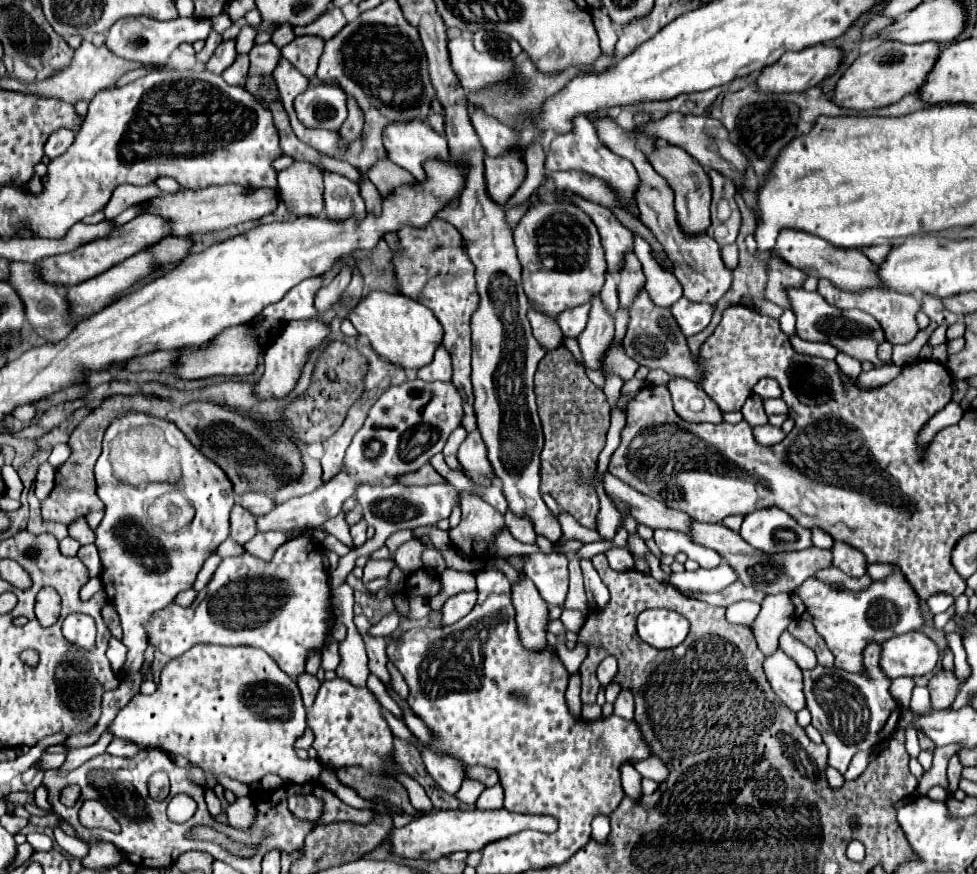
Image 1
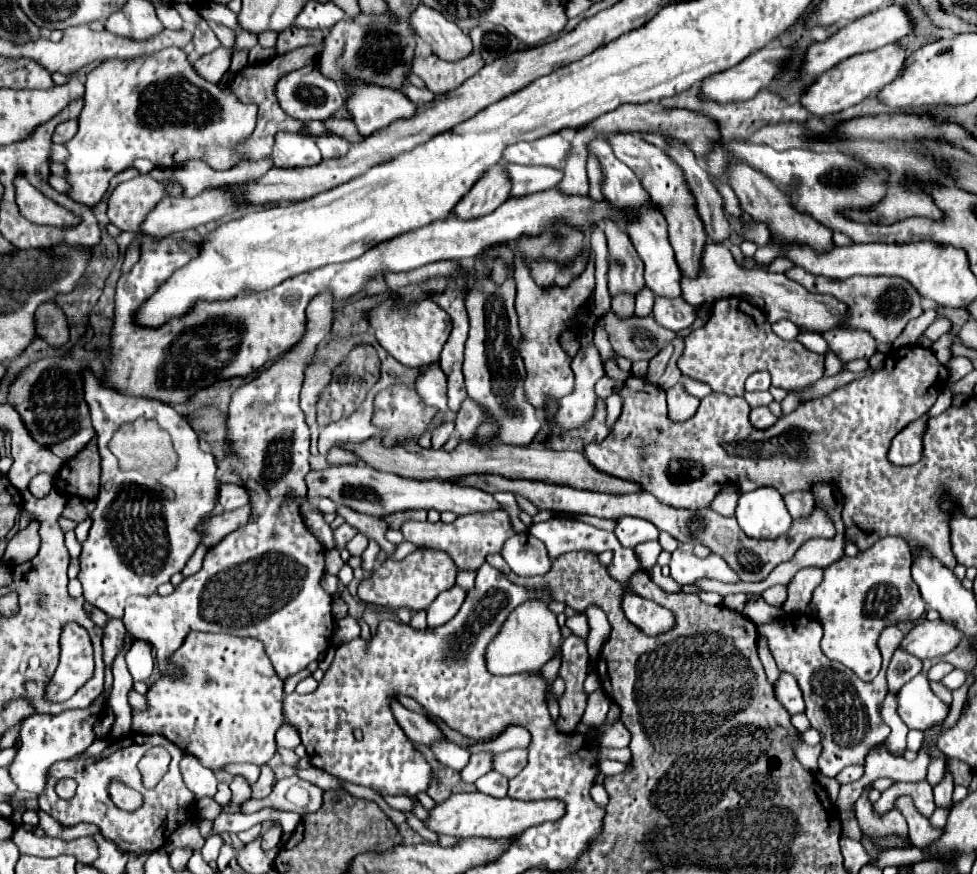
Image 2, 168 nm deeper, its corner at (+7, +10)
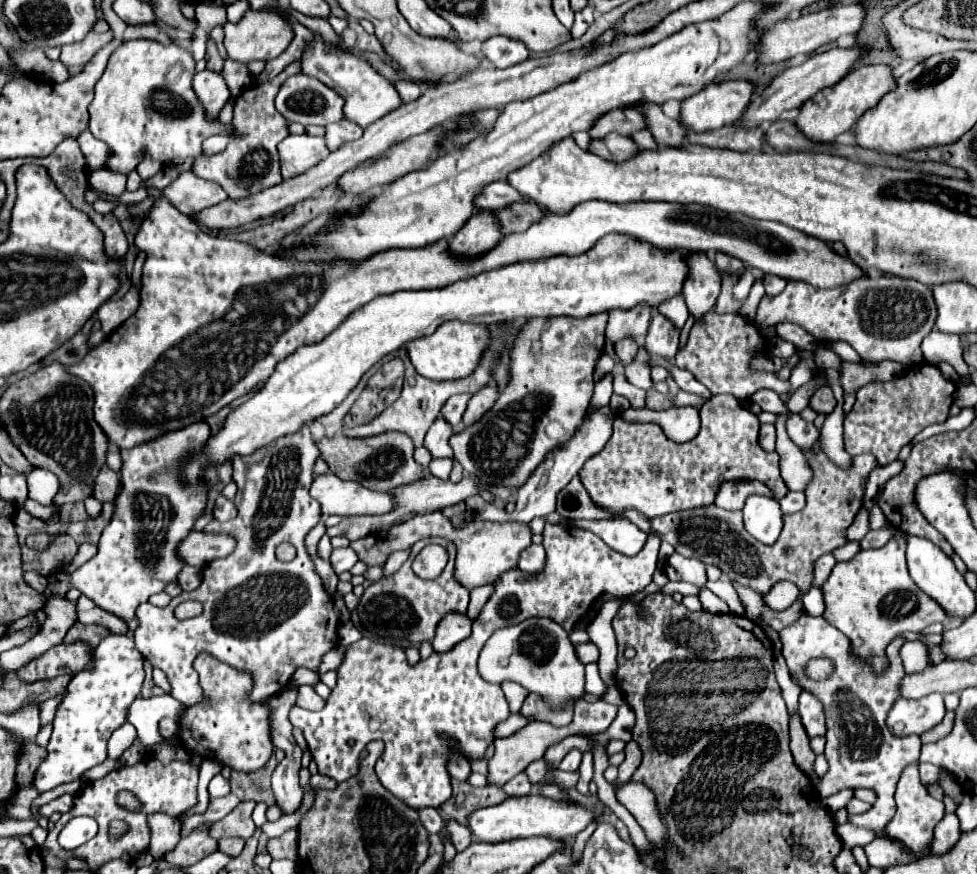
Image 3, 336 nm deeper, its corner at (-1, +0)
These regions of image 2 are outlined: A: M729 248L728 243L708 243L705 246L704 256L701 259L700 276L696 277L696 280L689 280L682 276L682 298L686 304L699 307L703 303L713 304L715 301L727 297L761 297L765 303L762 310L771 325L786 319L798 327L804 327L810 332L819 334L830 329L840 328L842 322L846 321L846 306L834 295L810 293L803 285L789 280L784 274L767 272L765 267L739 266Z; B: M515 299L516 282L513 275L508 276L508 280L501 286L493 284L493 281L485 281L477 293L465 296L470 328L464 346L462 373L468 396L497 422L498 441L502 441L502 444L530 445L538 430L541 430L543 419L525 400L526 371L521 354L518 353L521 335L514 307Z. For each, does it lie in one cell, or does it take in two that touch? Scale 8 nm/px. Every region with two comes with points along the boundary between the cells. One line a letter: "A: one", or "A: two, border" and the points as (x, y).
A: one
B: one

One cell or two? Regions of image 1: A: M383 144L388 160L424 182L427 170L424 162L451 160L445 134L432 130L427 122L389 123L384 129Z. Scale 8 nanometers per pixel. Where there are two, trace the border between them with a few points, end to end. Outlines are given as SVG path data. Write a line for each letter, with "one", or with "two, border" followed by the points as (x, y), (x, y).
A: one

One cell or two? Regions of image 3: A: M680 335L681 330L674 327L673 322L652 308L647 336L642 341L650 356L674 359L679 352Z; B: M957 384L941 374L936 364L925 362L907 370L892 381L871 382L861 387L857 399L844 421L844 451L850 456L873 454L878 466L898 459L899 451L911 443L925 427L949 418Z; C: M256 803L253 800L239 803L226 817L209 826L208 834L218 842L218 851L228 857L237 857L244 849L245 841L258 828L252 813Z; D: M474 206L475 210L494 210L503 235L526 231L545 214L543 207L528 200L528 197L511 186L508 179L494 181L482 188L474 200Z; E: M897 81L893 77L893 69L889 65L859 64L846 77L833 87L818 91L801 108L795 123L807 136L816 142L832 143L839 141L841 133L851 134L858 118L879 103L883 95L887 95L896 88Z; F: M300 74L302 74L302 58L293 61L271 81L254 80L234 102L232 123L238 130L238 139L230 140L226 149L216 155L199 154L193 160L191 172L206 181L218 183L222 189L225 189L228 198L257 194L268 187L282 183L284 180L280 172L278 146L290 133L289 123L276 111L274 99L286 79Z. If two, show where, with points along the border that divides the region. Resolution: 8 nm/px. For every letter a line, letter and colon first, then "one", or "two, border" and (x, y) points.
A: one
B: one
C: two, border (246, 839), (242, 837), (223, 837), (218, 842)
D: two, border (527, 200), (512, 202), (495, 211)
E: one
F: one

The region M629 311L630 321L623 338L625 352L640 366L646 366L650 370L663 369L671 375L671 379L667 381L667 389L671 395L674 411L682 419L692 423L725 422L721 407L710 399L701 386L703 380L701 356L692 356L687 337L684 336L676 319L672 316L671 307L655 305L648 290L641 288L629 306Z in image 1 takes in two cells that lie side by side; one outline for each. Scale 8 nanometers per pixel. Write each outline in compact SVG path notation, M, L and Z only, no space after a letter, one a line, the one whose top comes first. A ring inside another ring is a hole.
M641 288L629 306L629 311L630 321L623 338L626 354L640 366L646 366L650 370L663 369L671 377L685 377L701 386L703 380L701 356L692 356L687 337L684 336L676 319L672 316L671 307L655 305L648 290Z
M675 376L667 381L667 389L674 411L685 421L712 424L725 422L721 407L710 399L702 386L685 377Z

